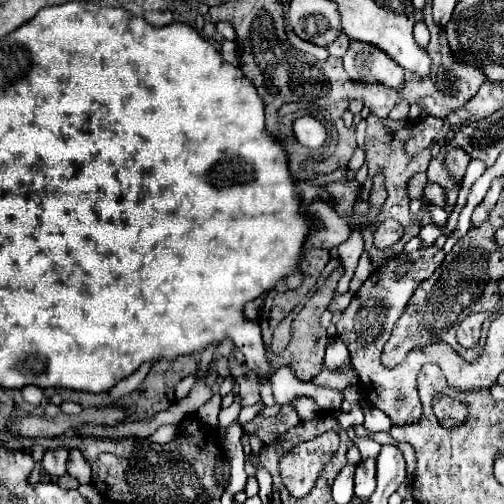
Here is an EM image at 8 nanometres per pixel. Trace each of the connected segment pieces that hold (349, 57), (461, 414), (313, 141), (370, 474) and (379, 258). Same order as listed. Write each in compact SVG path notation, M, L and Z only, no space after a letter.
M353 40L343 56L343 64L351 80L363 84L383 84L389 88L403 86L403 68L393 64L393 60L389 60L381 48L373 48L371 44Z
M443 394L443 398L438 396L433 399L432 405L435 415L444 428L451 429L457 424L465 424L465 416L469 410L467 402Z
M303 116L299 120L295 120L293 124L293 130L295 130L295 136L301 144L307 144L309 148L319 148L323 146L323 142L327 140L327 130L325 126L311 118L311 116Z
M367 458L367 460L361 460L357 464L357 472L355 472L355 496L359 496L361 500L369 500L369 496L373 494L375 482L377 482L375 474L377 474L375 458Z
M369 114L365 118L367 122L367 136L365 136L365 156L367 156L368 164L368 177L362 184L362 190L357 204L355 204L355 212L357 214L365 214L369 210L368 192L373 189L373 178L377 172L383 172L385 174L385 190L387 190L387 199L383 205L381 216L395 218L401 226L404 228L404 234L401 239L395 243L392 247L386 248L383 251L375 250L373 246L373 232L375 232L375 226L379 224L381 218L377 218L377 222L369 222L369 224L363 224L361 226L361 234L365 240L365 249L369 254L370 261L373 266L378 267L386 260L387 257L397 255L402 252L405 244L419 234L421 230L421 224L415 222L411 218L411 212L409 212L409 196L407 195L406 185L409 182L411 176L415 176L417 173L425 172L427 166L432 159L431 150L425 149L425 152L421 152L417 158L407 158L404 151L404 143L409 136L409 121L393 121L389 118L385 120L379 120L375 114Z

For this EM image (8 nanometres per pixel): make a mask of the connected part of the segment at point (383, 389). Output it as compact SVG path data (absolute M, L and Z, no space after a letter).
M425 246L417 252L407 254L407 258L413 260L413 268L405 276L399 276L395 272L403 264L403 260L391 260L387 266L375 270L361 286L361 290L353 296L351 304L345 308L341 320L337 322L337 336L345 342L345 346L351 352L351 362L361 378L367 402L383 410L391 418L393 426L415 422L421 416L421 402L417 396L417 382L415 382L417 372L413 364L409 364L409 360L405 360L395 370L385 368L381 364L381 350L391 336L393 324L405 312L405 306L413 296L415 288L435 272L435 268L443 262L445 254L435 246Z

